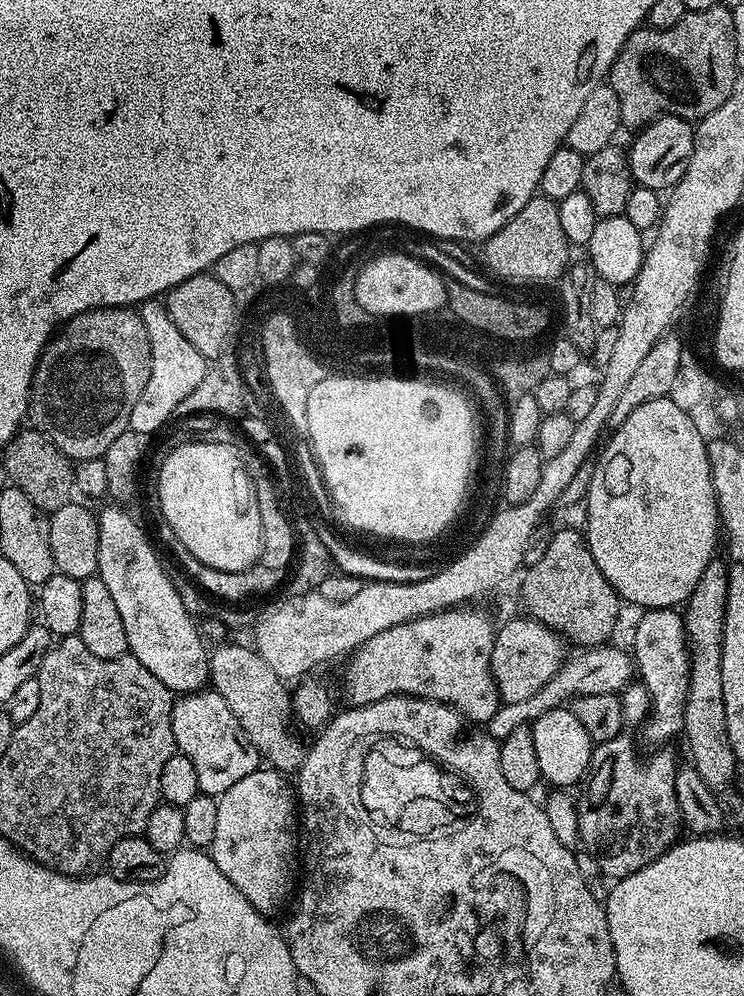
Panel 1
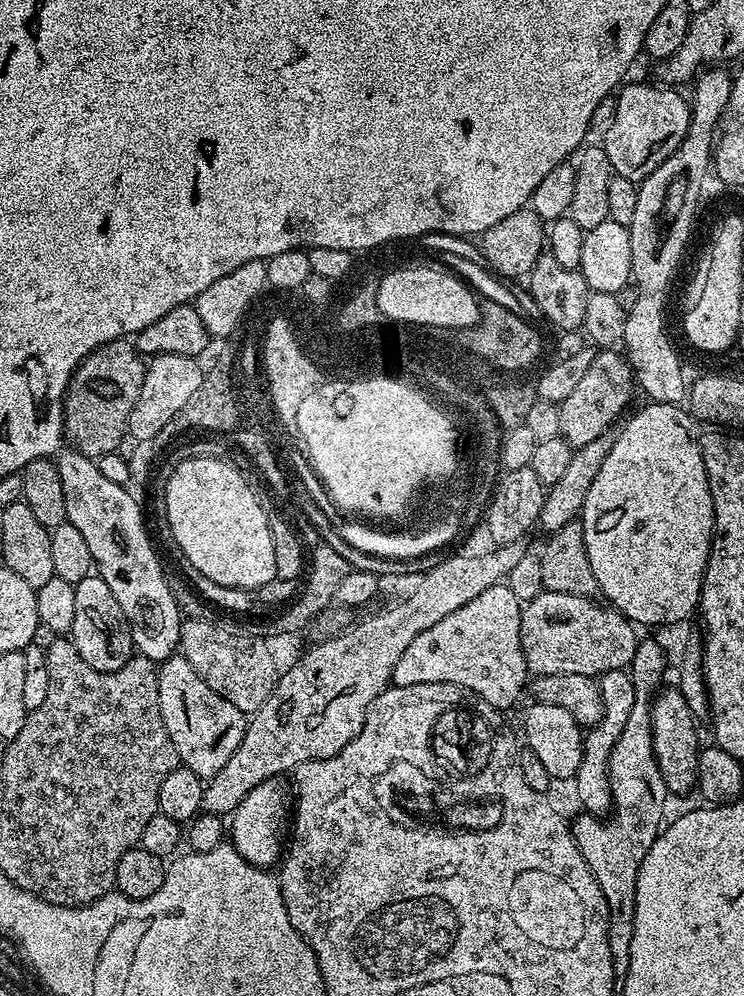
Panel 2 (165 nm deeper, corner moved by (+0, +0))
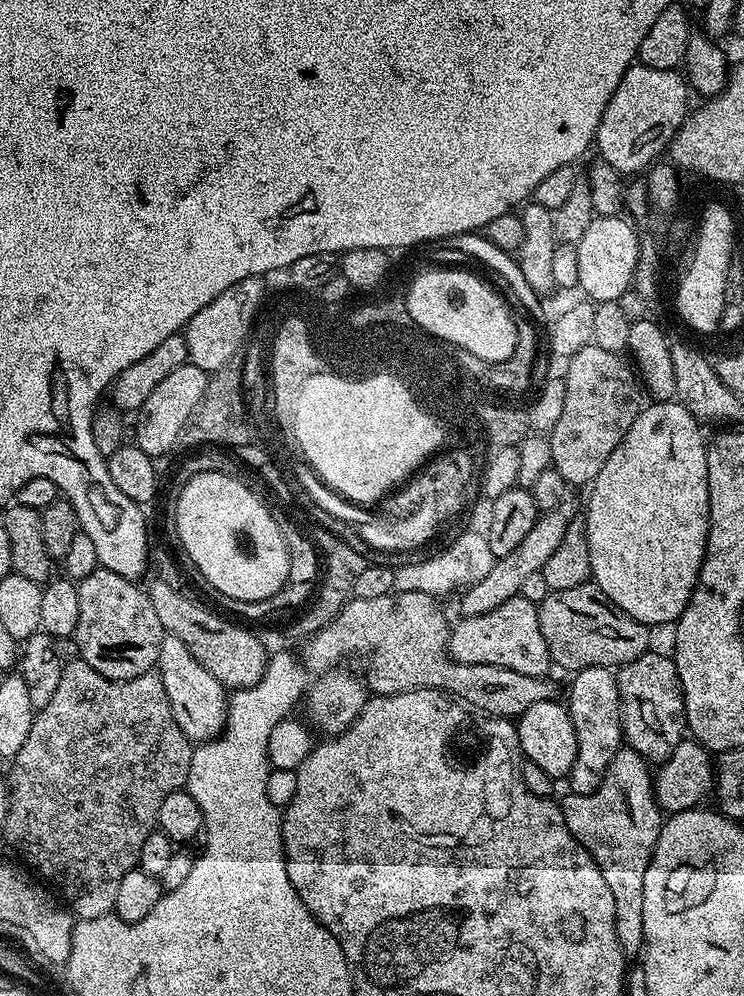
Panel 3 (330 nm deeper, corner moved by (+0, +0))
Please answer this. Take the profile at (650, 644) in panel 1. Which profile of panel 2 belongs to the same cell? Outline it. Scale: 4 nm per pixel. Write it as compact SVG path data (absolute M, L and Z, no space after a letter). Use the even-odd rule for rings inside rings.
M641 639L637 643L630 665L636 701L626 718L626 726L622 726L622 734L618 734L618 742L614 742L614 750L610 750L608 777L612 791L612 820L580 814L580 817L576 821L573 819L570 824L574 842L606 898L609 911L610 958L613 959L613 974L616 978L622 978L630 966L638 870L642 866L642 858L646 858L650 846L662 831L660 819L664 816L664 803L670 800L669 790L662 782L662 774L654 758L652 738L652 710L665 683L664 671L667 668L668 660L664 657L664 648L658 641Z

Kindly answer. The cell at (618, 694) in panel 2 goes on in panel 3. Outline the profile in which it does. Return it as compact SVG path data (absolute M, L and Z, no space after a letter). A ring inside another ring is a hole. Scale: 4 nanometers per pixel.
M590 666L575 673L571 680L566 707L574 722L574 734L578 738L578 754L574 758L574 766L567 774L566 783L573 788L571 791L575 795L589 796L602 782L606 766L610 766L610 758L614 758L614 754L622 747L624 731L620 725L618 682L615 671L602 666Z

